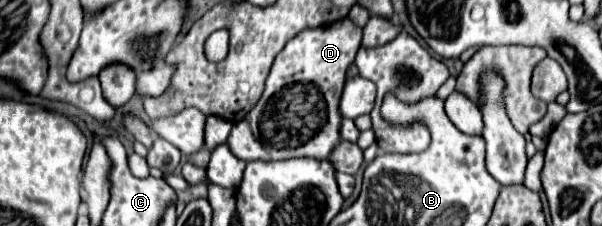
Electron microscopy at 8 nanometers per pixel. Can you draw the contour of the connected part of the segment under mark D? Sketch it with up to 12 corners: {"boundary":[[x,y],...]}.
{"boundary":[[362,28],[294,36],[228,146],[328,158]]}

